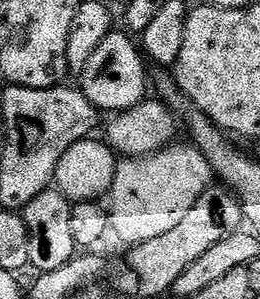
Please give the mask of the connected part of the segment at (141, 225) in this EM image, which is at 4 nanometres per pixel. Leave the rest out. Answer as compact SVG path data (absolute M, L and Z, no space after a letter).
M174 144L142 158L122 157L107 195L110 219L116 229L117 226L121 229L121 238L128 244L155 240L155 236L163 236L163 232L176 228L179 220L195 208L199 196L203 196L214 178L203 152L192 144Z

